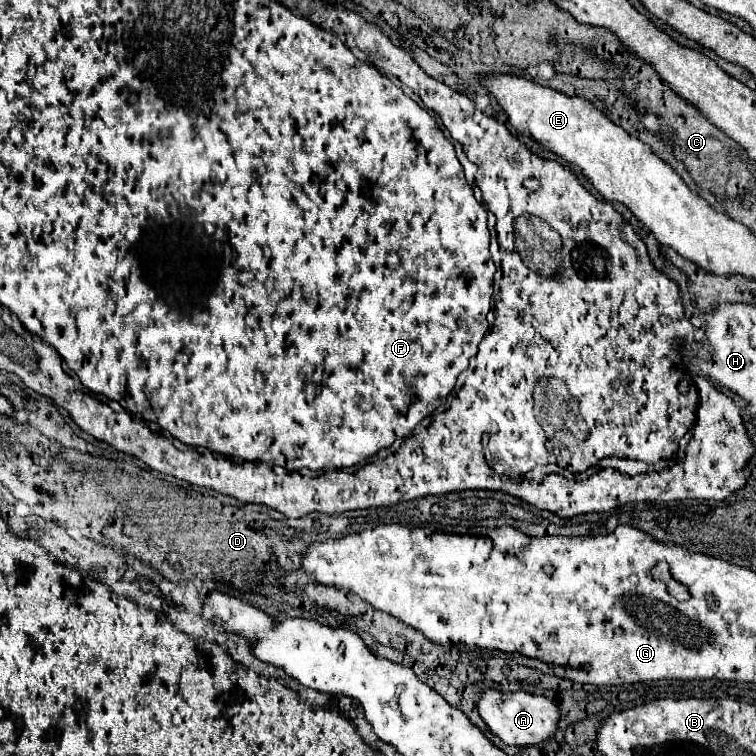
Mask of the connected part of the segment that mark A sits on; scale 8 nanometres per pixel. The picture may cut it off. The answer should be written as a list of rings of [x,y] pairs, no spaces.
[[[488,689],[480,695],[476,707],[480,711],[480,717],[486,721],[488,729],[494,735],[498,735],[506,745],[516,745],[516,747],[532,747],[546,743],[550,737],[554,737],[560,721],[560,707],[552,699],[530,695],[524,691],[500,693]]]

